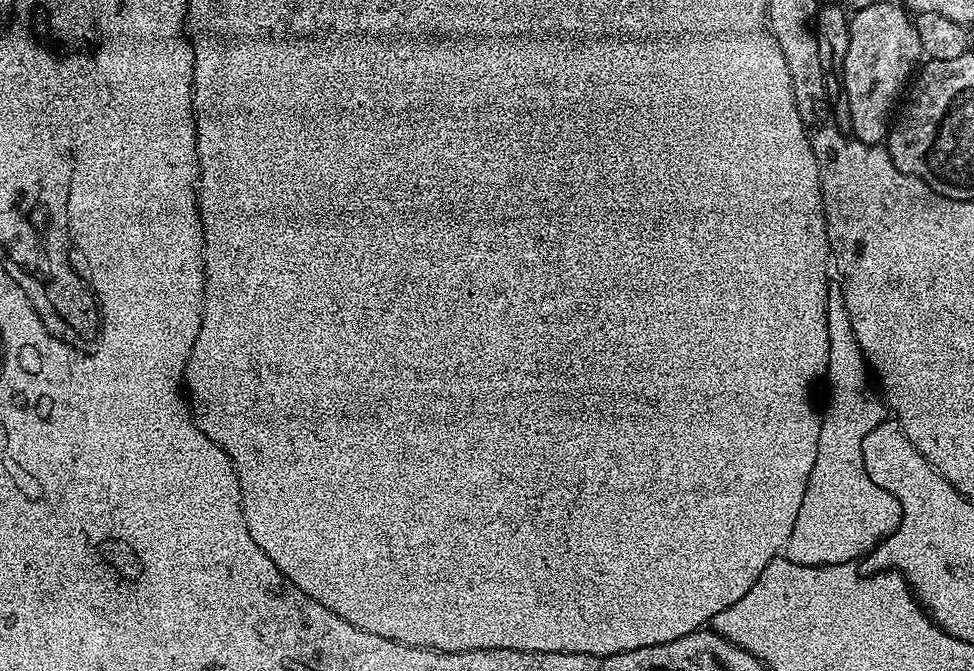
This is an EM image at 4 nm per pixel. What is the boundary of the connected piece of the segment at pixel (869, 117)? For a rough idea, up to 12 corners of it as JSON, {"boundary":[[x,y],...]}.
{"boundary":[[899,3],[850,20],[851,135],[880,146],[922,60]]}

